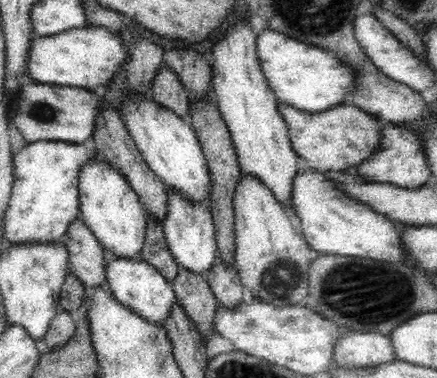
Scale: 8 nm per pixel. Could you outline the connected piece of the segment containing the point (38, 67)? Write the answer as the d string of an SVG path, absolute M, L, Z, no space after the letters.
M88 25L68 28L54 35L42 36L41 39L32 39L23 73L38 83L102 91L110 84L123 61L122 39L104 27Z

